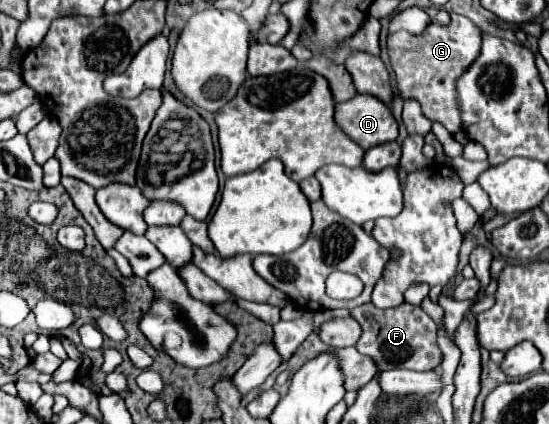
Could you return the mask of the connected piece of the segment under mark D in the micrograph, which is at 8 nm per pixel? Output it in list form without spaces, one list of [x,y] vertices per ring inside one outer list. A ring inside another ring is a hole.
[[[355,95],[349,101],[335,103],[335,123],[339,125],[341,131],[345,131],[347,137],[351,137],[365,151],[371,149],[371,147],[375,147],[375,145],[395,141],[397,133],[399,133],[399,127],[397,127],[397,121],[393,117],[391,109],[387,105],[383,105],[373,95]]]

